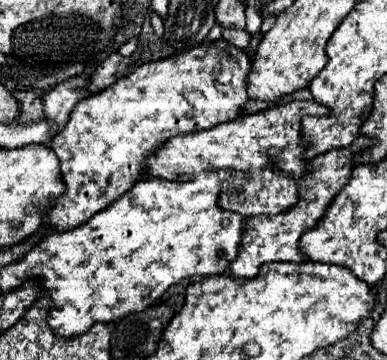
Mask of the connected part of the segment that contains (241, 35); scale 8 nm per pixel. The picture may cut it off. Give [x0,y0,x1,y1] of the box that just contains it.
[222,28,252,48]

